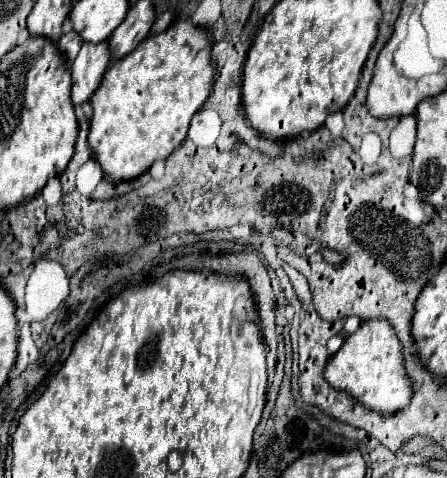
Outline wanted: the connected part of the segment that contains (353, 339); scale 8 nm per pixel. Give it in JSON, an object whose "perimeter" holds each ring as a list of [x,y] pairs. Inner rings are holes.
{"perimeter":[[[374,318],[362,322],[360,328],[354,334],[350,334],[344,340],[342,348],[328,360],[324,376],[332,388],[348,392],[368,410],[398,412],[406,404],[410,404],[412,388],[404,372],[402,350],[398,338],[394,336],[394,328],[386,320]]]}

